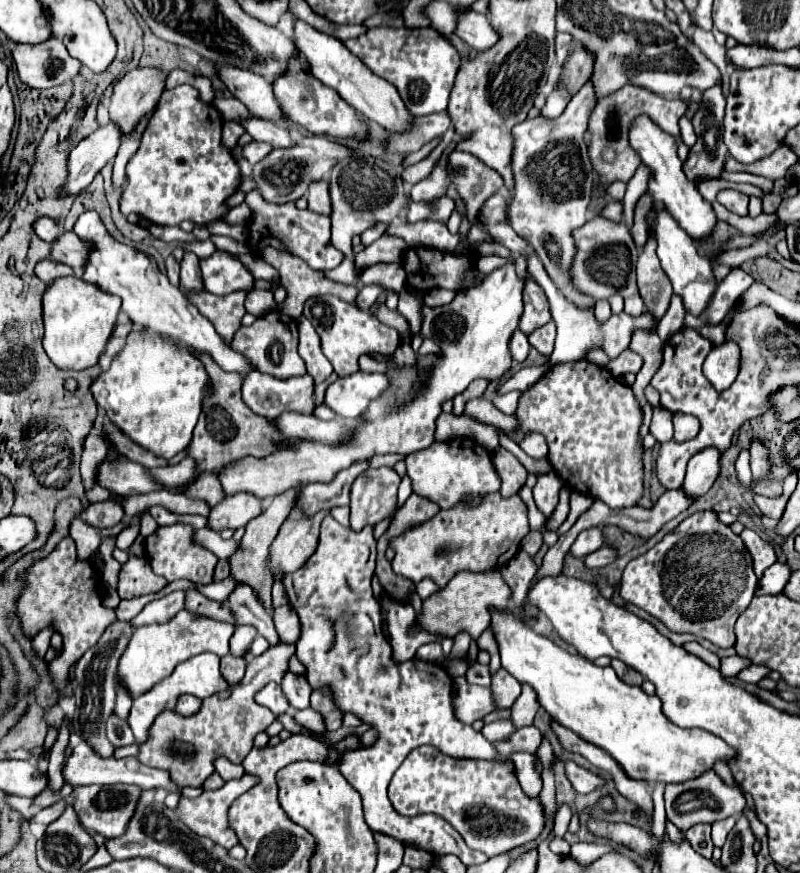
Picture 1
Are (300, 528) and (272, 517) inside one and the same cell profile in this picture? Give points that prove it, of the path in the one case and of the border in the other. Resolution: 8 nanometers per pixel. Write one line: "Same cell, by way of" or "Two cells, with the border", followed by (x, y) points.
Two cells, with the border (274, 580), (271, 578), (270, 572), (266, 567), (269, 548), (274, 542), (280, 527), (288, 518), (290, 511), (295, 509)

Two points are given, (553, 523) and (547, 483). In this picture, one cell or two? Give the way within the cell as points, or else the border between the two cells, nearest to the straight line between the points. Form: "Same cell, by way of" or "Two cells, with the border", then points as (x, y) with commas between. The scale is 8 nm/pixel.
Two cells, with the border (547, 519), (550, 519), (550, 517), (552, 517), (552, 514), (554, 513), (558, 505), (559, 492), (561, 491), (561, 488), (563, 486)

